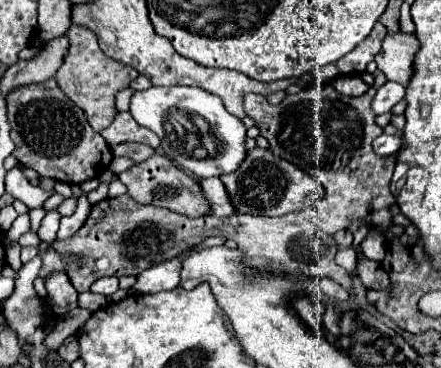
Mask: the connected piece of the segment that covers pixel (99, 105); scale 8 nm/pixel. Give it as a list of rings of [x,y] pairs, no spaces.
[[[71,25],[69,31],[69,41],[71,41],[71,47],[69,47],[69,53],[65,55],[65,61],[63,65],[59,67],[55,79],[61,87],[61,91],[77,105],[83,109],[89,125],[93,127],[93,131],[101,131],[105,127],[109,127],[117,115],[117,109],[115,109],[115,95],[117,91],[129,87],[129,83],[139,75],[133,67],[129,65],[123,65],[115,59],[109,59],[101,49],[99,49],[99,43],[97,43],[97,35],[93,31],[89,31],[87,27],[77,27],[77,25]]]

